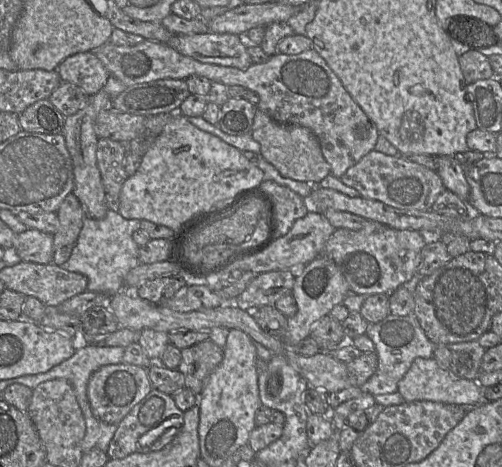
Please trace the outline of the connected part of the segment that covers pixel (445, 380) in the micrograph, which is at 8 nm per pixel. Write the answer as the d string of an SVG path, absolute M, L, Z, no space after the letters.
M433 357L416 358L409 371L398 383L397 392L402 395L406 402L427 400L456 404L467 408L484 400L484 388L477 380L463 379L453 375L441 368Z

